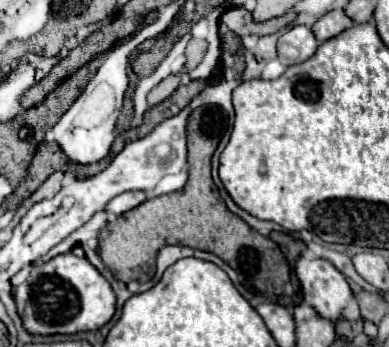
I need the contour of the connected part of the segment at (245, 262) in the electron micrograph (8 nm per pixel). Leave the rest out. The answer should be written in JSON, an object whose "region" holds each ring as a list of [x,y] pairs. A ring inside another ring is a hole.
{"region":[[[200,106],[192,110],[188,116],[188,126],[186,126],[186,136],[190,128],[190,136],[188,136],[190,174],[188,174],[186,186],[178,192],[156,196],[156,198],[142,202],[140,206],[136,206],[134,210],[128,210],[126,214],[118,216],[112,224],[100,230],[98,234],[100,250],[98,252],[106,268],[112,270],[116,280],[148,282],[156,272],[154,262],[156,262],[158,250],[168,244],[182,244],[182,246],[190,246],[190,248],[216,254],[230,268],[234,268],[236,272],[242,272],[252,282],[252,286],[264,296],[284,294],[284,284],[290,280],[290,268],[288,268],[284,254],[270,238],[258,234],[244,220],[232,214],[222,202],[212,182],[210,158],[214,154],[214,148],[220,142],[220,134],[226,132],[226,122],[228,122],[228,114],[218,106]],[[194,124],[198,126],[206,124],[206,128],[202,130],[214,138],[204,138],[204,140],[214,140],[214,142],[198,142],[198,128]]]}

